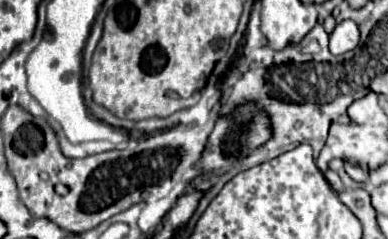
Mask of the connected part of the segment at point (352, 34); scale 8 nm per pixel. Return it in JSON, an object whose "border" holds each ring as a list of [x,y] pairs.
{"border":[[[346,19],[336,25],[334,33],[330,35],[330,51],[334,55],[344,55],[360,44],[358,25],[352,19]]]}

